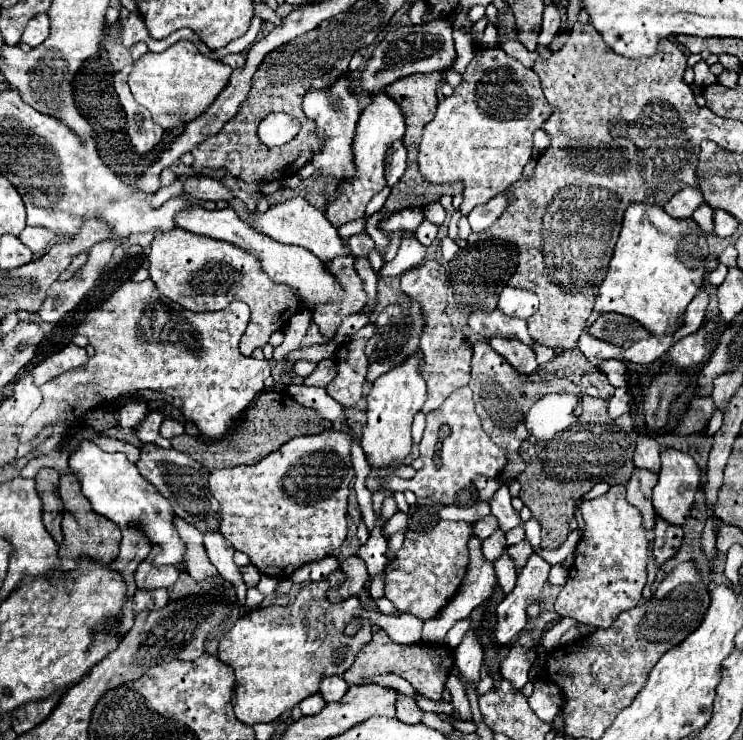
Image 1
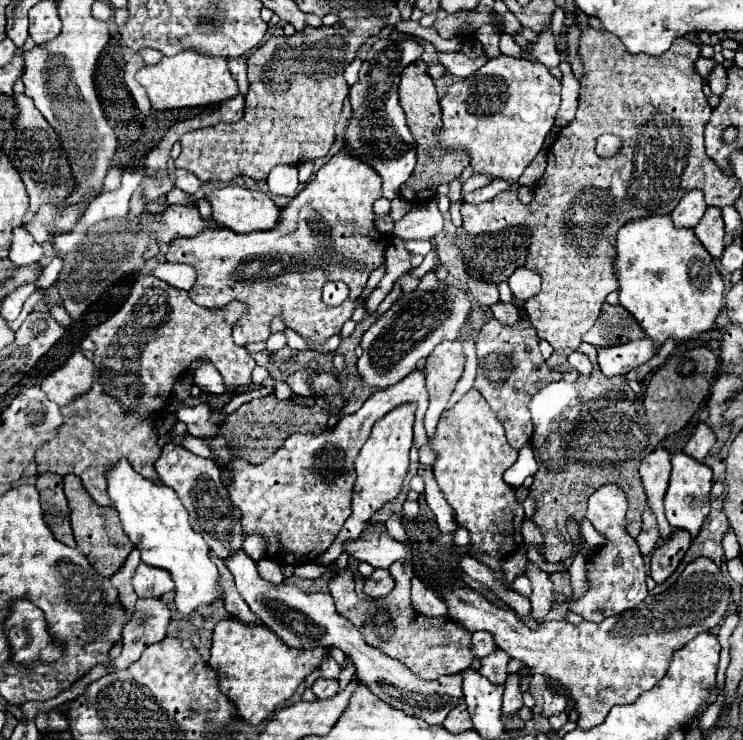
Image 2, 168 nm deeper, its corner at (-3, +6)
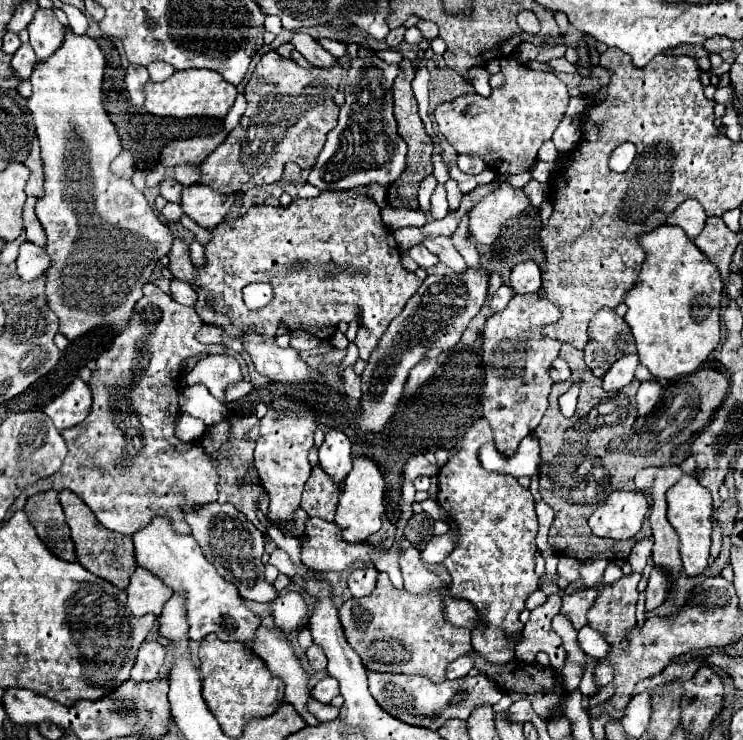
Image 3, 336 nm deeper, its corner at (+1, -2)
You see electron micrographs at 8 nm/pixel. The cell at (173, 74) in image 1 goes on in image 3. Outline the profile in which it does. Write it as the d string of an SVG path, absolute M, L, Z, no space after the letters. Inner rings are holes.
M182 70L174 72L166 82L148 82L144 88L146 110L154 116L172 116L172 118L192 118L206 116L224 120L236 100L236 88L228 84L218 72L212 70Z

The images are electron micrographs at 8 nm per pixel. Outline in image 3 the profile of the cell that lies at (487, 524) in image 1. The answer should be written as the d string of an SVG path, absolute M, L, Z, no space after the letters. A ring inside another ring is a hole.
M448 532L442 536L434 536L422 552L422 560L430 562L430 564L442 562L446 556L448 556Z

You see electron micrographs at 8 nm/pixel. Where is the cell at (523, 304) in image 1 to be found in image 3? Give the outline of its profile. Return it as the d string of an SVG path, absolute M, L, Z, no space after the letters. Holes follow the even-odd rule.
M528 260L528 262L520 262L512 268L512 276L510 276L510 286L516 294L530 294L530 292L538 292L542 286L542 278L540 278L540 268L536 262Z

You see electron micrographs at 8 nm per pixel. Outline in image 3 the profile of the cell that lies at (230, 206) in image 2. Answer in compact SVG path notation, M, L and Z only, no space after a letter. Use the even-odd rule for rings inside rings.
M184 186L180 192L180 206L202 228L216 228L230 210L230 196L214 192L210 186Z

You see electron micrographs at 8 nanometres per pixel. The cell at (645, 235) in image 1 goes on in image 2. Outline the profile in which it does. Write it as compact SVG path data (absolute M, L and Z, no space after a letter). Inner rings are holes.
M668 214L636 218L620 228L616 240L614 274L618 280L618 304L640 322L646 336L656 340L656 348L660 348L666 338L674 338L676 342L696 338L700 332L712 328L720 308L724 306L724 284L712 256L692 228L674 228Z

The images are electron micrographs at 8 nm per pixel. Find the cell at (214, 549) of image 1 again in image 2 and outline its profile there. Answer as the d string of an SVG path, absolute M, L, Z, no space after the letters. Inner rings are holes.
M230 552L224 558L226 568L234 574L236 588L244 602L250 606L250 610L276 634L282 636L282 640L292 648L316 648L316 646L336 646L346 656L350 656L356 664L356 676L358 680L382 702L390 704L396 710L402 710L410 716L422 718L428 724L442 724L446 714L458 704L462 698L462 676L442 676L434 682L426 682L416 678L404 664L392 660L384 652L368 646L356 626L348 622L344 616L340 616L334 608L330 594L306 594L300 588L292 584L272 584L258 576L256 562L244 552Z

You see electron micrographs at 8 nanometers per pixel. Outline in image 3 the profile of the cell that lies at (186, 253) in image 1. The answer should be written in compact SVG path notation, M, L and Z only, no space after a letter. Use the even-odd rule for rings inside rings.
M356 190L348 192L320 192L316 200L294 200L288 208L274 206L254 206L240 218L226 218L216 230L214 238L206 244L208 264L194 270L190 262L188 244L174 240L168 252L170 272L178 280L186 280L196 288L198 302L196 312L206 324L220 326L226 336L240 338L248 328L260 328L264 336L276 336L276 328L286 324L292 332L306 330L308 334L330 340L332 330L340 320L352 322L358 318L359 330L355 344L359 357L368 362L370 354L378 348L380 338L388 324L402 312L406 302L416 294L422 280L404 270L400 264L400 248L392 236L392 230L384 226L380 208L360 196ZM252 282L268 282L274 286L274 300L260 310L248 310L243 300L242 288Z

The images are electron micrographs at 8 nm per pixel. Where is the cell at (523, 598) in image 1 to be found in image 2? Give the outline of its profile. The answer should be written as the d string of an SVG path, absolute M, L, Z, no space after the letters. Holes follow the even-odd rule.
M474 632L472 634L472 654L476 658L484 658L496 650L494 636L490 632Z

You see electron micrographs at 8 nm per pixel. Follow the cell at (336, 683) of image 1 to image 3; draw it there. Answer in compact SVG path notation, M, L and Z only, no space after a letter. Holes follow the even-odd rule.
M312 644L308 650L306 650L306 656L308 656L308 662L310 662L310 668L314 672L318 670L326 670L326 656L322 652L322 648L318 644Z

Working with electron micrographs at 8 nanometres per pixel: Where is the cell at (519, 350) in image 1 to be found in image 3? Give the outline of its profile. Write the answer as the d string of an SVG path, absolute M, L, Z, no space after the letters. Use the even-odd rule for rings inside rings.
M502 284L502 286L494 292L494 296L492 296L492 300L490 300L490 306L494 308L494 312L500 312L500 308L504 308L504 306L510 302L512 296L514 296L512 288L506 286L506 284Z

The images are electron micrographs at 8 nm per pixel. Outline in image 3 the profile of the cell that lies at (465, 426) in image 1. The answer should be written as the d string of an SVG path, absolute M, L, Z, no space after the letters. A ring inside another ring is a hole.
M480 418L456 444L458 454L438 472L438 504L458 524L460 532L456 548L444 560L452 576L448 592L468 600L484 620L486 628L472 632L474 650L486 660L504 664L514 658L514 636L522 632L518 614L524 610L528 596L540 586L540 578L534 572L538 520L528 488L520 486L510 474L482 468L478 448L484 442L492 442L492 428Z

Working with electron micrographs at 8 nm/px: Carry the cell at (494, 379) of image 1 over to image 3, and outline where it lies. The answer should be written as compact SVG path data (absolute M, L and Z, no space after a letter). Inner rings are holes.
M516 294L502 312L492 314L486 320L482 332L482 360L484 360L484 384L480 394L482 416L488 420L494 432L494 444L504 456L512 456L524 436L534 432L540 424L544 410L548 408L548 396L552 378L548 374L550 364L558 358L560 342L542 334L542 328L558 322L560 310L538 294Z

